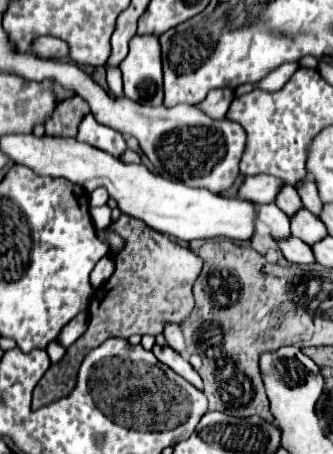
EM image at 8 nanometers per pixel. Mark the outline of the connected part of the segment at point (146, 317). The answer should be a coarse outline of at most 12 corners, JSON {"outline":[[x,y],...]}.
{"outline":[[121,215],[115,273],[87,331],[33,391],[73,391],[85,353],[109,337],[159,335],[193,307],[199,255]]}

